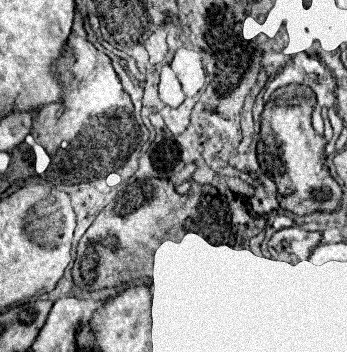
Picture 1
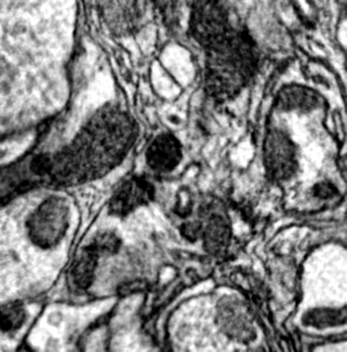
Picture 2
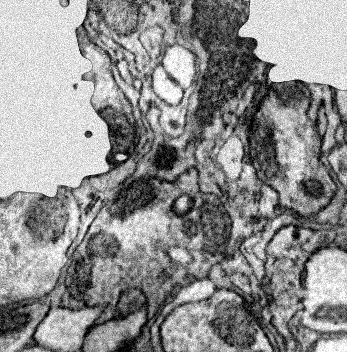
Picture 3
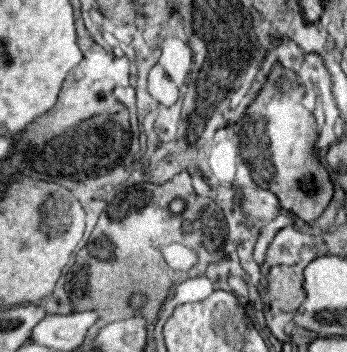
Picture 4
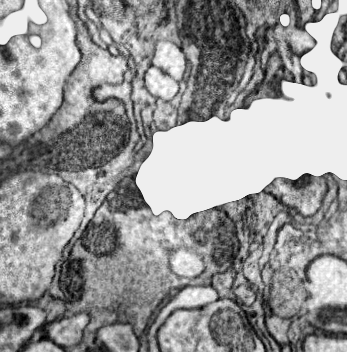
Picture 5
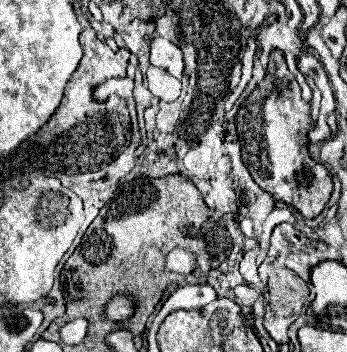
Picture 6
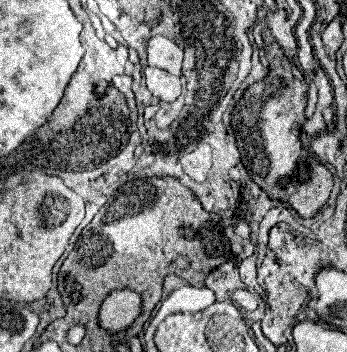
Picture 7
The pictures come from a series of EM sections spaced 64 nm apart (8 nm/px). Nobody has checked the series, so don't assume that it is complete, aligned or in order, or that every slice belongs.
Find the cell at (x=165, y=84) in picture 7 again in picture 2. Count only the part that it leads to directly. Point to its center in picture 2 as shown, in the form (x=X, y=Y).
(x=167, y=88)

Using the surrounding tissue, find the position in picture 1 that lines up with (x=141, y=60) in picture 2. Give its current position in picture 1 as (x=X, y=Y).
(x=147, y=65)

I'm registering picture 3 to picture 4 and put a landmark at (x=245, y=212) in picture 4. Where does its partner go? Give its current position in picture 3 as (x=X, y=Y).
(x=248, y=212)

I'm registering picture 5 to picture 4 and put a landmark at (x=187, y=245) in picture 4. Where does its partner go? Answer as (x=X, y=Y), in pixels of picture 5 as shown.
(x=197, y=252)

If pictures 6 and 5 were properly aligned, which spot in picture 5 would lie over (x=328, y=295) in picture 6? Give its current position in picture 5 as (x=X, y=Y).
(x=326, y=298)

